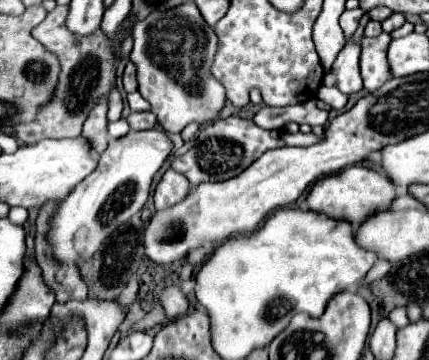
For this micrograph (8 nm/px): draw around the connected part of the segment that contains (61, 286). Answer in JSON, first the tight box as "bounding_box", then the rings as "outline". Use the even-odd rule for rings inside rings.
{"bounding_box":[36,204,88,304],"outline":[[[44,204],[40,208],[40,216],[36,220],[38,232],[36,232],[36,262],[42,268],[42,276],[46,286],[54,292],[56,302],[64,304],[68,300],[84,300],[88,294],[88,288],[84,284],[84,280],[80,278],[78,268],[74,266],[64,266],[64,264],[50,264],[50,260],[46,260],[46,242],[42,240],[42,228],[46,228],[46,216],[50,216],[50,212],[54,212],[54,208],[58,208],[58,204]]]}

